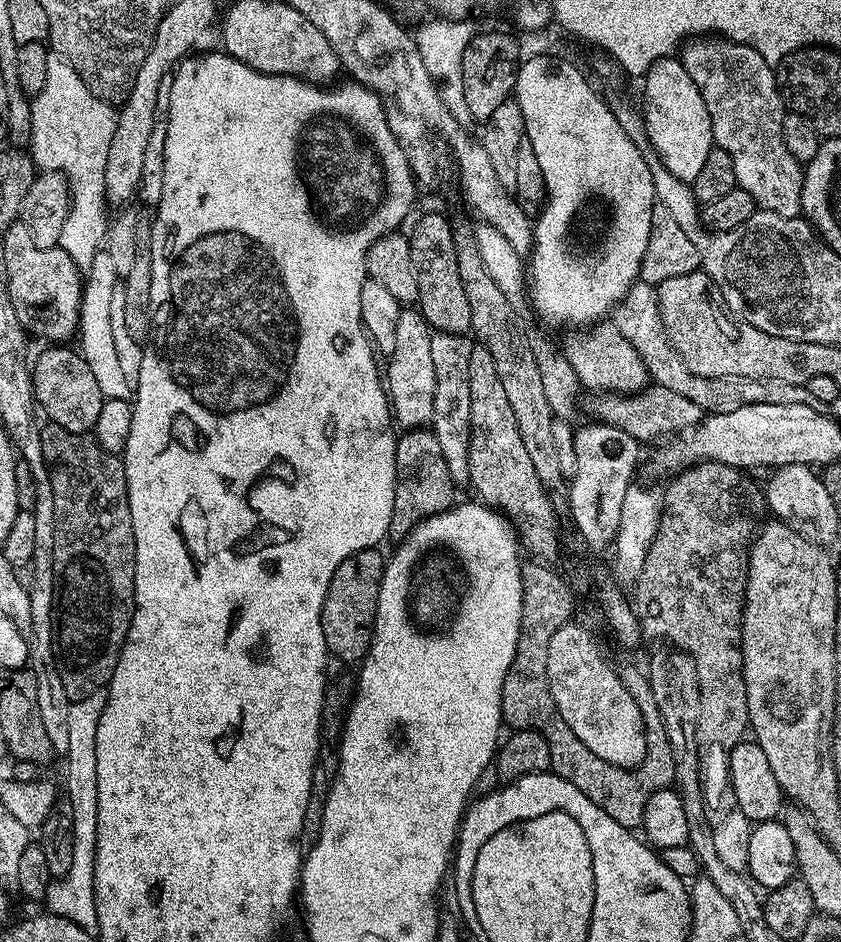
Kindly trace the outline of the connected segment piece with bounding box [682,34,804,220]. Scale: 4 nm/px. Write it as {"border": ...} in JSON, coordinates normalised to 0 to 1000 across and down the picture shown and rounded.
{"border":[[[837,36],[831,40],[819,41],[812,48],[811,63],[816,70],[816,79],[825,83],[825,91],[830,91],[839,108],[850,156],[863,159],[863,163],[868,163],[869,170],[873,171],[875,199],[887,202],[887,206],[897,210],[900,222],[930,227],[930,231],[948,232],[952,228],[956,178],[946,171],[944,163],[935,159],[935,151],[930,146],[935,111],[923,89],[919,69],[913,68],[911,62],[901,57],[901,53],[855,36]]]}

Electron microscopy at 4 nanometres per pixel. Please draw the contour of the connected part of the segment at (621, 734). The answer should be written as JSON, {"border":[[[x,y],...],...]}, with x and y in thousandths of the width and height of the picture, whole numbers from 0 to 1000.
{"border":[[[677,660],[659,669],[659,677],[654,677],[654,686],[649,690],[649,720],[654,728],[654,737],[659,741],[659,749],[663,749],[663,758],[673,765],[673,771],[687,779],[687,783],[700,796],[706,796],[711,805],[725,809],[736,815],[757,815],[768,805],[768,775],[763,754],[759,754],[759,745],[743,728],[736,712],[723,706],[718,692],[704,671],[694,662]]]}

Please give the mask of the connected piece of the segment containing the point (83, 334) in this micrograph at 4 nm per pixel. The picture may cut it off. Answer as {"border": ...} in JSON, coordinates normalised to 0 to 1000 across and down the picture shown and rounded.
{"border":[[[126,265],[112,270],[112,278],[102,286],[98,297],[98,315],[95,325],[95,346],[93,349],[93,373],[100,379],[102,389],[107,389],[117,410],[125,423],[143,421],[156,426],[159,413],[149,404],[144,386],[140,385],[139,370],[134,360],[134,347],[131,343],[131,321],[140,311],[137,304],[144,300],[145,294],[136,287],[136,278]]]}

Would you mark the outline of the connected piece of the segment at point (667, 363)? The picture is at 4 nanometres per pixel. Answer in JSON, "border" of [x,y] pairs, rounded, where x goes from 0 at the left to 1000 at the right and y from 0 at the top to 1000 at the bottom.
{"border":[[[756,298],[753,301],[748,312],[735,322],[728,333],[728,343],[735,346],[749,365],[759,373],[760,379],[763,380],[765,386],[769,391],[772,400],[781,408],[792,411],[794,414],[805,415],[812,421],[820,423],[834,436],[842,439],[849,438],[868,438],[872,435],[881,434],[882,431],[889,430],[961,430],[966,434],[979,434],[979,429],[973,427],[968,418],[963,417],[960,409],[942,407],[936,404],[926,404],[925,401],[891,401],[882,398],[863,398],[859,401],[839,401],[835,398],[828,398],[815,386],[804,373],[799,370],[799,366],[794,364],[794,358],[790,352],[790,343],[787,342],[785,326],[781,321],[781,310],[776,303],[766,298]]]}

